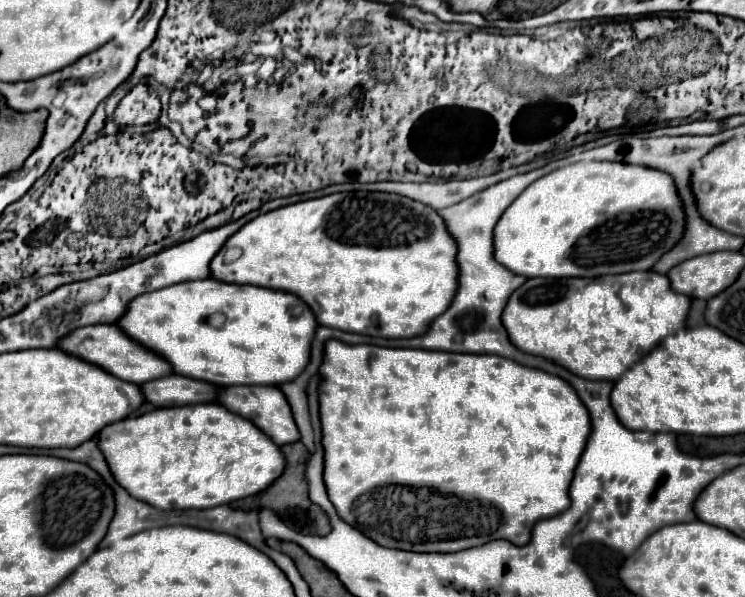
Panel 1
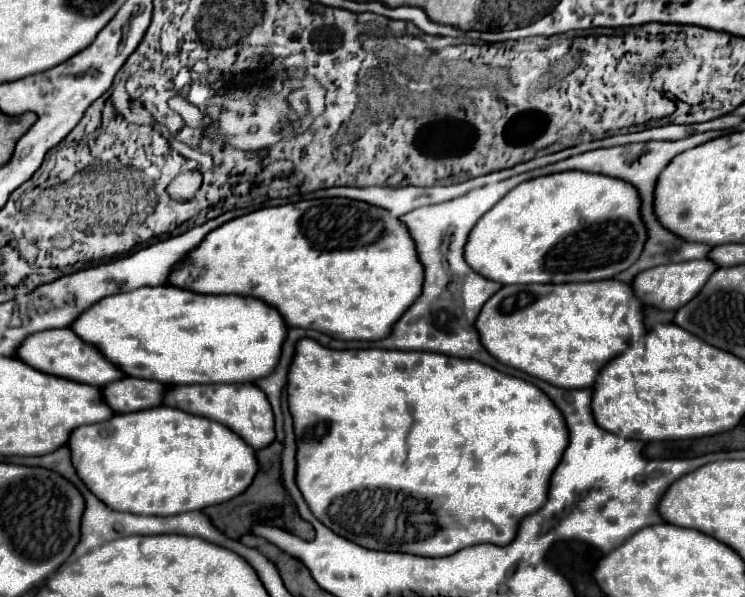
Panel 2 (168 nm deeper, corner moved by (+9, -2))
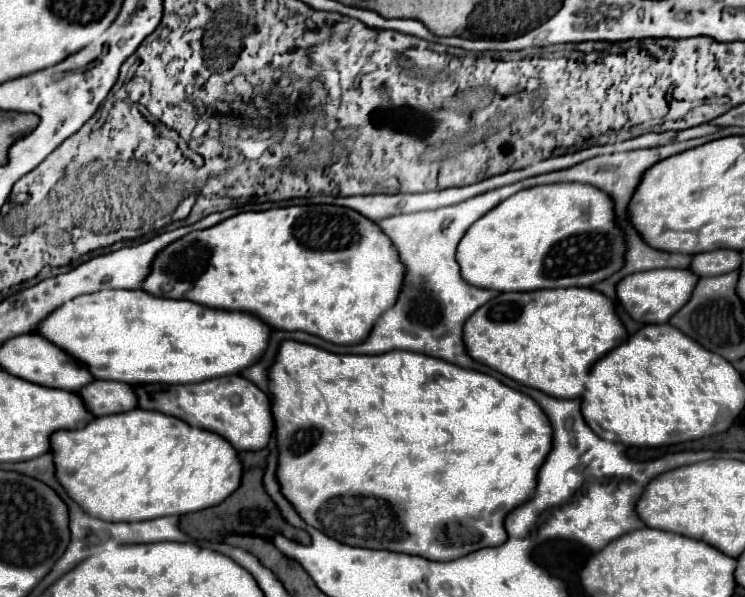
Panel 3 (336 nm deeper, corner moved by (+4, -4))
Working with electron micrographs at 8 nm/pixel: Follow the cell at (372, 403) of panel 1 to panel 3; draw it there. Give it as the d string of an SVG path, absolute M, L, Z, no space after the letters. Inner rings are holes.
M284 341L280 343L276 359L268 369L268 391L272 393L272 417L278 447L276 479L282 495L308 525L352 547L388 549L396 553L420 555L430 561L452 561L482 547L502 545L508 537L504 517L530 497L536 485L538 469L546 459L546 453L550 453L550 423L530 397L498 383L490 375L460 369L422 353L390 351L384 355L334 355L314 345Z

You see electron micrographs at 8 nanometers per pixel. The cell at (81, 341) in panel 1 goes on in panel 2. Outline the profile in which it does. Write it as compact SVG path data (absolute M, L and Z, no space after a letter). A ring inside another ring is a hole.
M49 329L49 331L41 331L37 335L29 335L29 339L25 339L25 343L21 343L21 351L19 359L29 363L31 367L57 375L57 377L65 377L65 379L73 379L79 383L87 383L87 385L97 385L97 387L105 387L107 383L119 381L123 377L127 377L115 363L107 361L105 355L91 343L85 343L79 335L73 333L73 329Z

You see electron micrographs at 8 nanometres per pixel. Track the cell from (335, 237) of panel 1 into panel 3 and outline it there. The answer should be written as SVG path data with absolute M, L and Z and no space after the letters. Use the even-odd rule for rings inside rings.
M300 205L238 213L214 227L180 237L154 257L140 289L154 297L188 299L210 309L246 311L272 329L306 331L336 345L354 345L366 339L378 313L394 303L402 273L390 239L372 221L338 205Z

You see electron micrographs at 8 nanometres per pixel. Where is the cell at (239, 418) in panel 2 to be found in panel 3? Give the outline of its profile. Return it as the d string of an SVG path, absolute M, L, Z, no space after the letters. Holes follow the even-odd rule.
M242 375L216 377L214 381L190 385L138 385L134 387L138 407L176 417L190 427L212 431L224 437L236 451L258 451L270 441L274 423L268 395Z

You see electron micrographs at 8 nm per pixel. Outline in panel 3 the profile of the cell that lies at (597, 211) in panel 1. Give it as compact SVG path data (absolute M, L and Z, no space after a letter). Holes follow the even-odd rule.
M542 185L542 187L530 187L524 191L518 191L516 195L508 197L494 209L490 209L484 217L480 217L460 239L458 249L456 249L456 261L460 265L460 275L468 285L480 287L480 289L494 289L494 291L536 291L536 289L556 289L556 287L588 287L598 281L604 281L612 273L616 273L624 265L624 253L626 253L626 243L624 243L624 233L614 225L614 203L606 193L598 193L598 189L590 189L590 185Z

